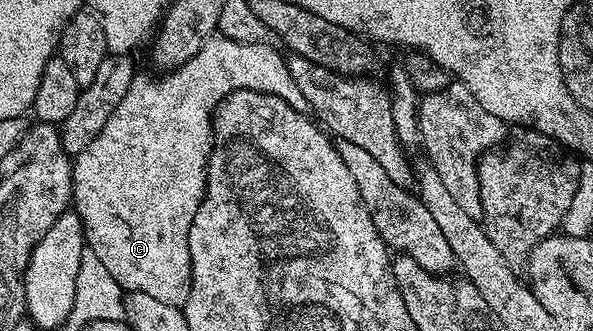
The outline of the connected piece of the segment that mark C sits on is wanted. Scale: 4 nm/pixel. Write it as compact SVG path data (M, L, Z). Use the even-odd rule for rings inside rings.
M214 36L205 41L187 64L157 76L161 78L138 73L102 130L72 159L72 209L81 217L88 249L99 256L122 291L147 292L147 296L155 296L163 304L184 307L189 287L193 285L189 233L191 220L195 220L195 212L199 212L201 197L205 195L205 165L209 163L209 148L213 145L213 111L232 90L274 94L287 100L291 108L309 110L299 84L291 80L288 61L277 50L265 42L239 44Z

